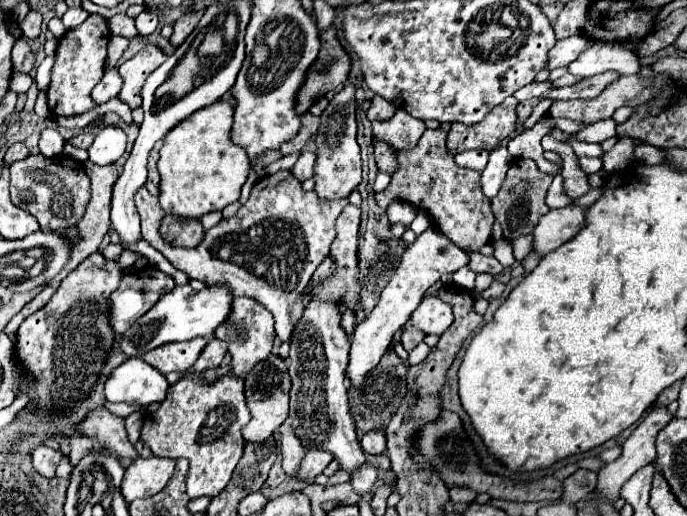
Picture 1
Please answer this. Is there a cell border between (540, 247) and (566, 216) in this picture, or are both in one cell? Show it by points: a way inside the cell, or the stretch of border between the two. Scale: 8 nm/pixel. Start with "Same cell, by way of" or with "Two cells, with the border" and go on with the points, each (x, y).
Same cell, by way of (551, 233)

